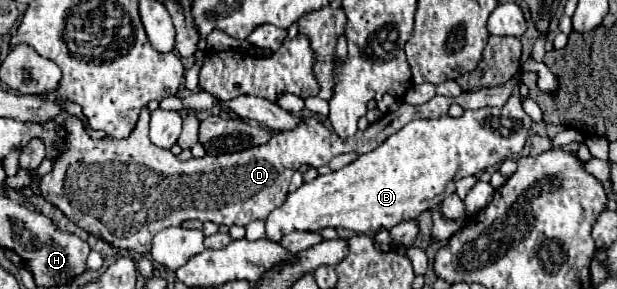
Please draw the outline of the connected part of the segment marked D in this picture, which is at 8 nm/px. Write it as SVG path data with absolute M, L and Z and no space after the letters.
M527 58L523 62L523 66L519 68L519 74L501 86L483 88L483 90L475 90L475 92L463 92L457 98L433 96L429 102L425 102L421 106L411 106L407 102L401 102L397 112L385 114L381 120L369 124L367 130L357 130L357 134L347 140L341 140L335 132L329 132L315 116L309 116L309 118L303 118L297 128L287 130L287 132L275 132L267 144L257 146L253 150L243 150L243 152L225 154L225 156L191 158L187 162L181 162L177 156L171 154L171 150L163 150L163 148L157 148L155 144L151 144L151 140L147 136L147 130L149 130L149 109L147 106L142 108L137 126L133 128L129 138L121 138L121 140L113 140L113 138L93 140L87 136L81 120L75 116L69 116L65 122L67 138L65 138L65 142L57 144L61 154L55 160L53 172L49 172L49 184L41 184L41 192L47 202L57 206L79 228L109 242L111 246L115 246L119 250L133 250L133 252L147 256L151 252L151 240L157 232L161 232L163 228L169 228L169 226L179 226L185 220L201 220L201 222L209 220L209 222L227 224L227 226L231 226L231 224L247 226L253 220L265 220L269 216L269 212L273 212L275 208L279 208L285 202L289 180L291 180L293 172L297 172L299 166L303 166L303 164L319 168L323 164L329 164L329 160L339 154L371 152L381 142L385 142L391 134L399 132L407 122L411 122L415 118L445 116L445 112L451 104L461 104L465 110L467 108L485 108L485 106L501 108L509 100L513 88L519 84L519 78L525 72L533 72L533 70L529 70L531 62L539 64L533 58Z

